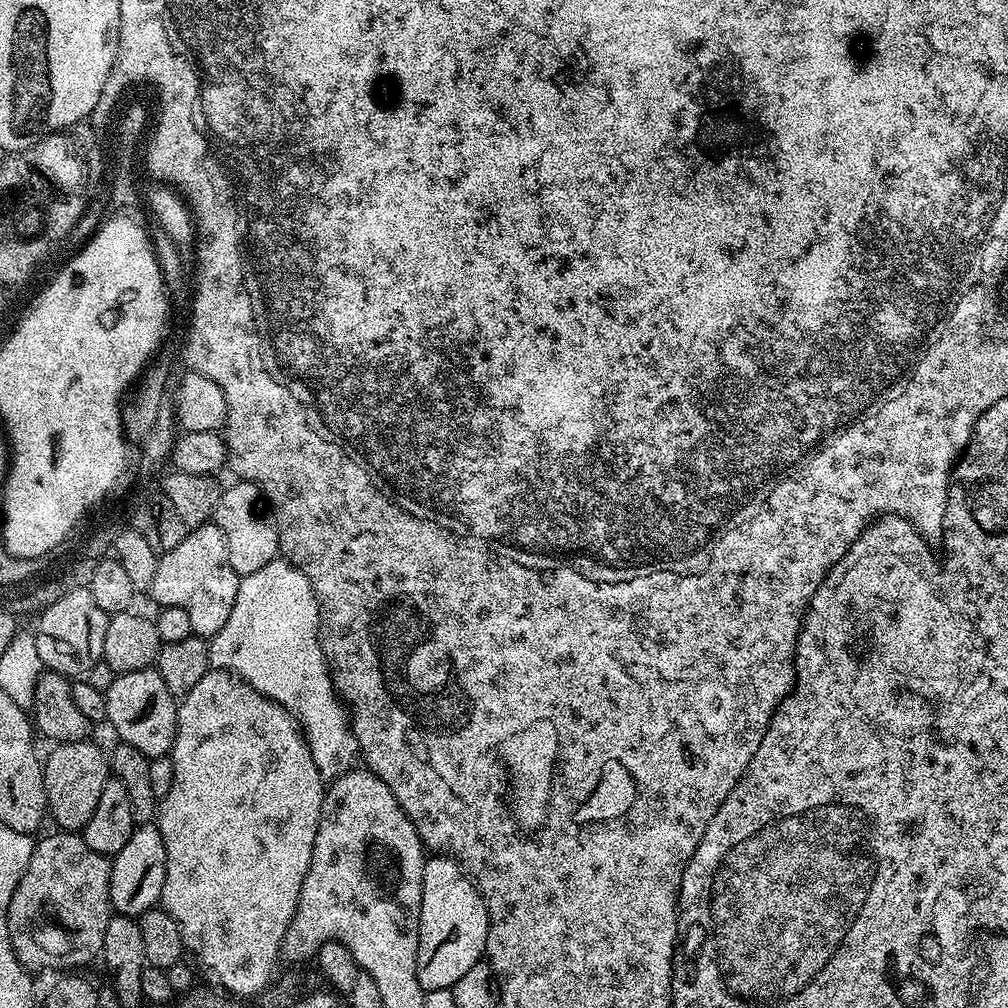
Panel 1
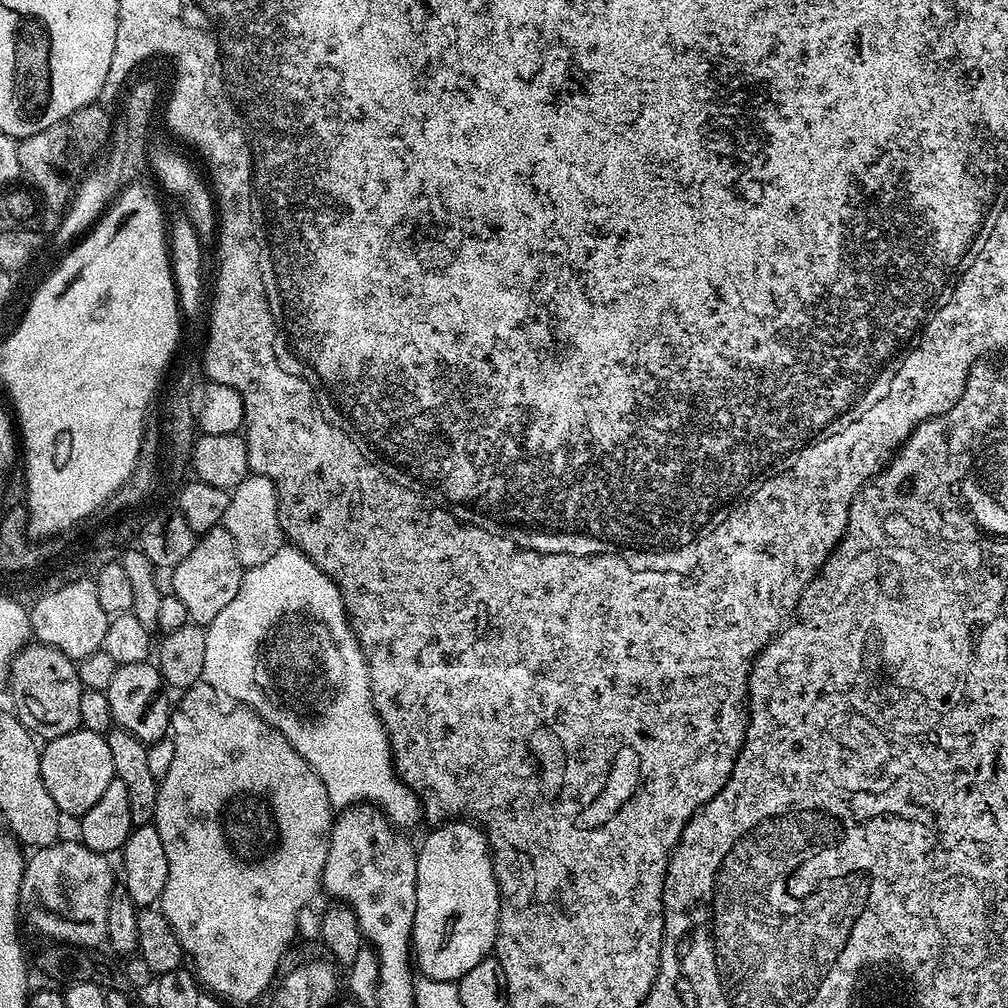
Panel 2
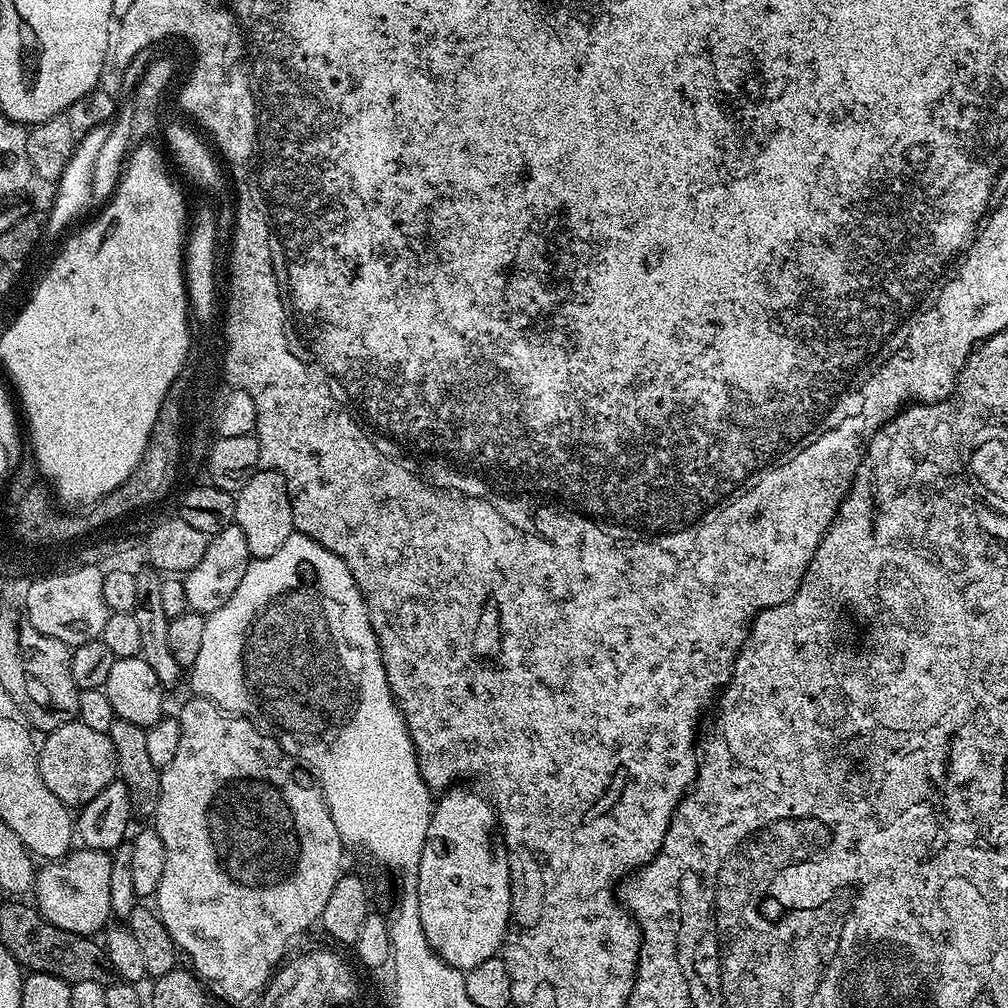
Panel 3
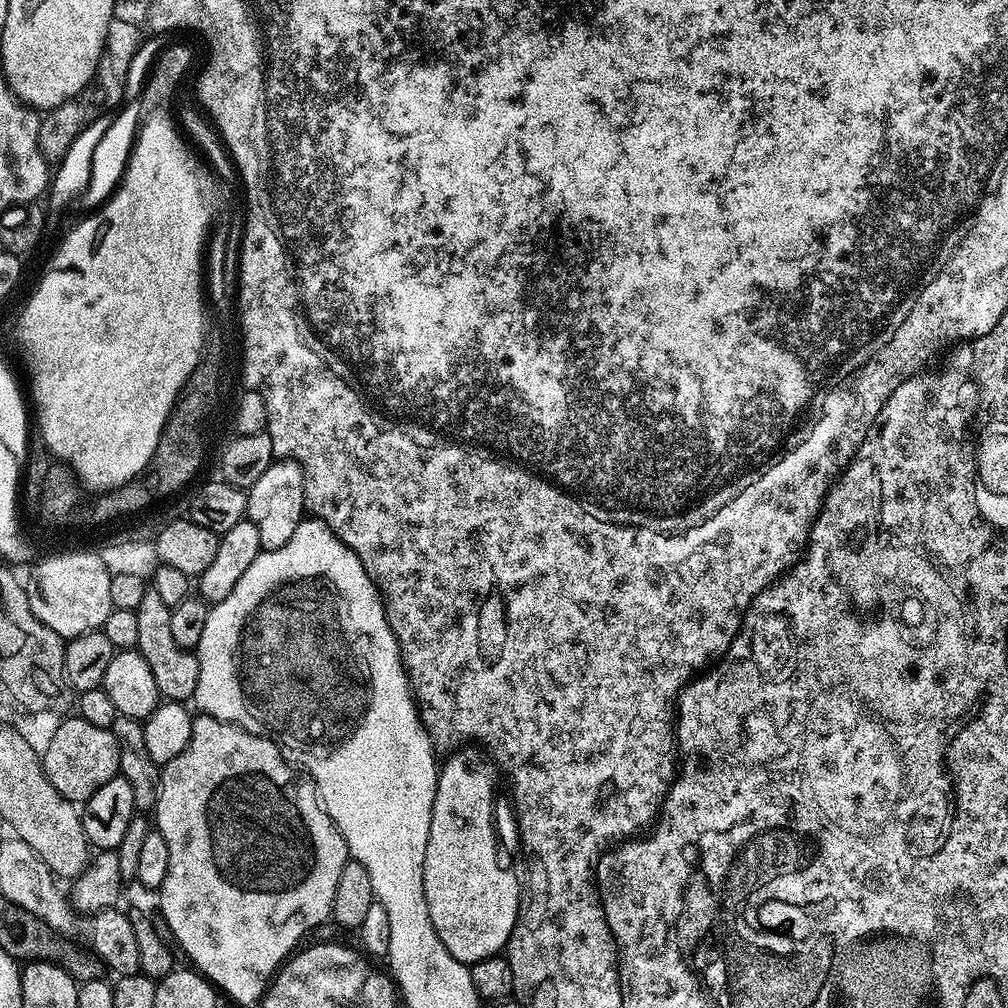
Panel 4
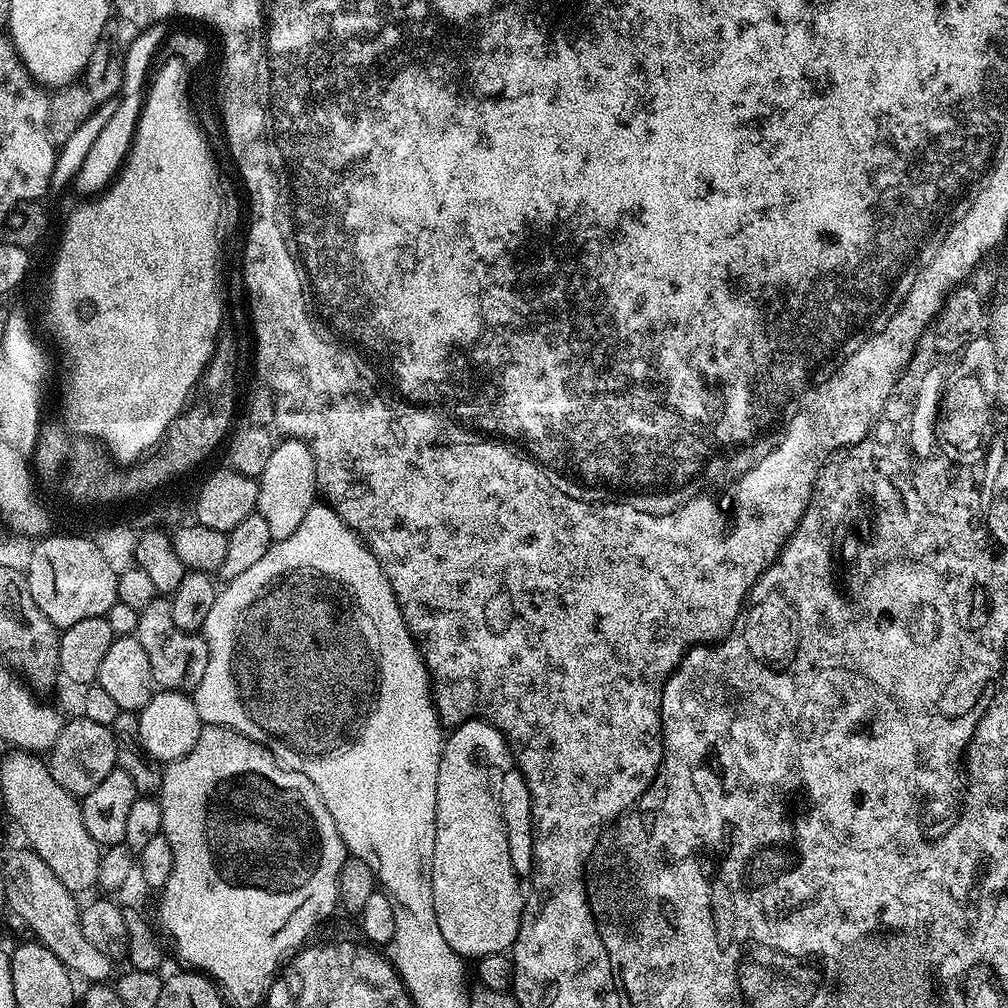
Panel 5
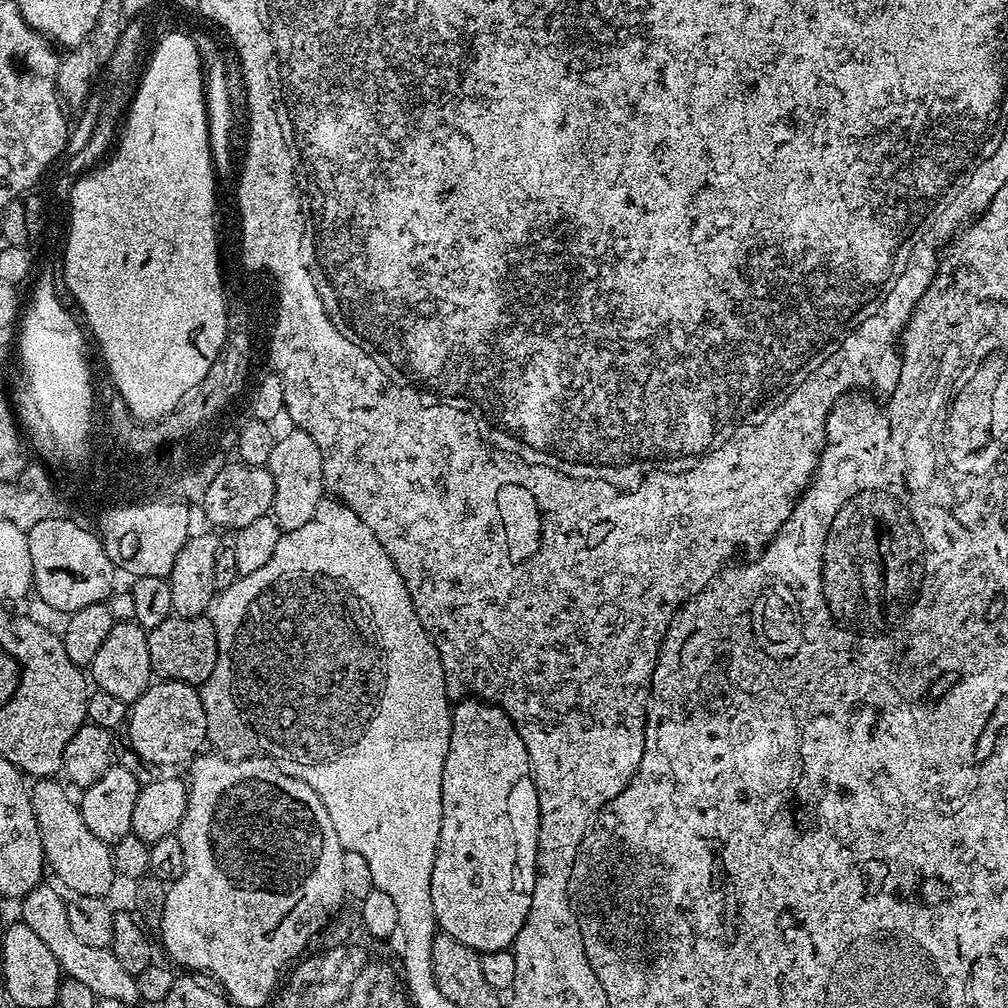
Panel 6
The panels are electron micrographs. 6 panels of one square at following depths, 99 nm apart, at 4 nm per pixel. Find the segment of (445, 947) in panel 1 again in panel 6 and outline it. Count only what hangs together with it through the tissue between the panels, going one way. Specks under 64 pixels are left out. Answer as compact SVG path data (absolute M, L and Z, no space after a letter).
M465 698L452 708L452 729L450 730L450 746L442 766L442 822L440 823L440 837L436 847L434 858L434 870L430 878L430 898L434 902L434 914L439 931L445 936L452 936L458 942L470 946L475 952L489 952L490 950L511 949L512 943L516 941L518 930L528 917L528 901L530 896L520 891L517 885L517 874L515 868L514 837L511 834L509 815L506 814L506 801L509 799L510 790L519 779L527 777L530 769L528 767L528 755L526 746L522 746L522 738L518 730L510 722L508 715L496 704L488 704L485 700Z

